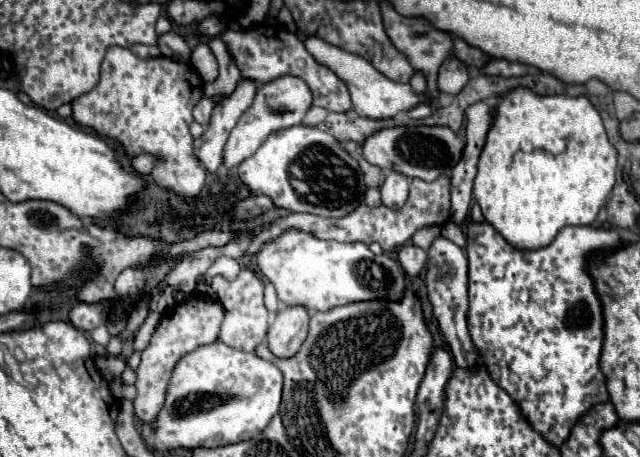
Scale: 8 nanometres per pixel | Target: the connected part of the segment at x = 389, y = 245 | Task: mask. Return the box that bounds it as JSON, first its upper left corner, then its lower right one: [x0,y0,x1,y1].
[246,175,450,255]

